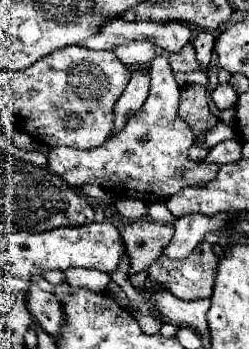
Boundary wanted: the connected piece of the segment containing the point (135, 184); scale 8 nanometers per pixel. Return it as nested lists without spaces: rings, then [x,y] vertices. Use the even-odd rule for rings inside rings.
[[[159,56],[151,62],[151,90],[139,112],[129,116],[125,128],[105,140],[105,144],[89,152],[57,146],[47,154],[49,168],[73,188],[95,184],[115,194],[139,200],[167,200],[175,192],[193,184],[207,184],[215,178],[217,166],[187,160],[187,150],[193,146],[193,132],[177,116],[179,84],[171,70],[171,60]]]

